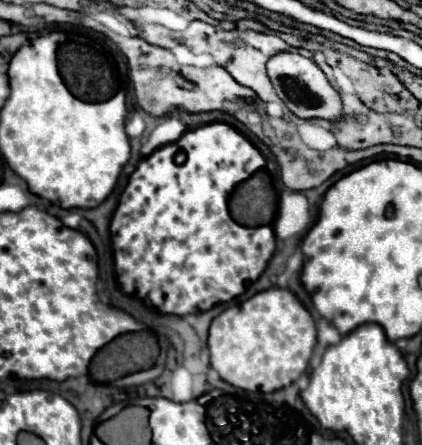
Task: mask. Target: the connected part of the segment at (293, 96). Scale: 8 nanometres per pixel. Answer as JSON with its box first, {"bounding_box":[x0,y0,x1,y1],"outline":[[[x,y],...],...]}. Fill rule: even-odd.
{"bounding_box":[266,52,342,122],"outline":[[[282,52],[282,54],[272,56],[266,68],[268,68],[268,76],[274,84],[276,94],[290,108],[290,112],[294,112],[298,118],[304,118],[304,120],[322,118],[328,122],[338,122],[342,118],[340,94],[332,88],[332,84],[324,76],[324,72],[312,60],[308,60],[300,54]]]}

